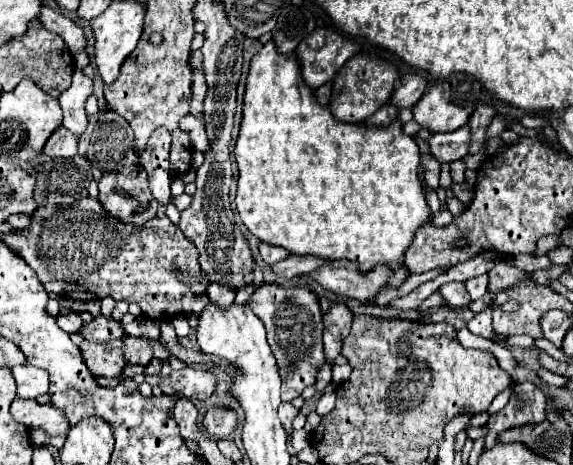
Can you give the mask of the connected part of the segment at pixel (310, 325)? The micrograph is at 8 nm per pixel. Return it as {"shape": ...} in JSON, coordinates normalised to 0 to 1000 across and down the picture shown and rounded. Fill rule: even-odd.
{"shape":[[[457,613],[436,639],[433,652],[464,703],[468,742],[482,768],[492,811],[492,862],[510,862],[513,854],[524,854],[534,832],[545,832],[551,824],[551,802],[565,785],[562,759],[565,703],[555,639],[541,617],[496,622],[489,613]]]}

